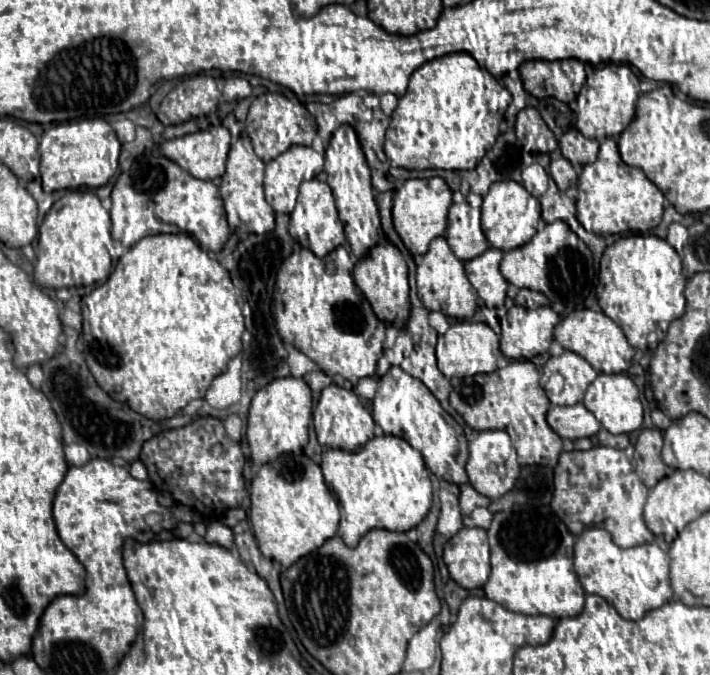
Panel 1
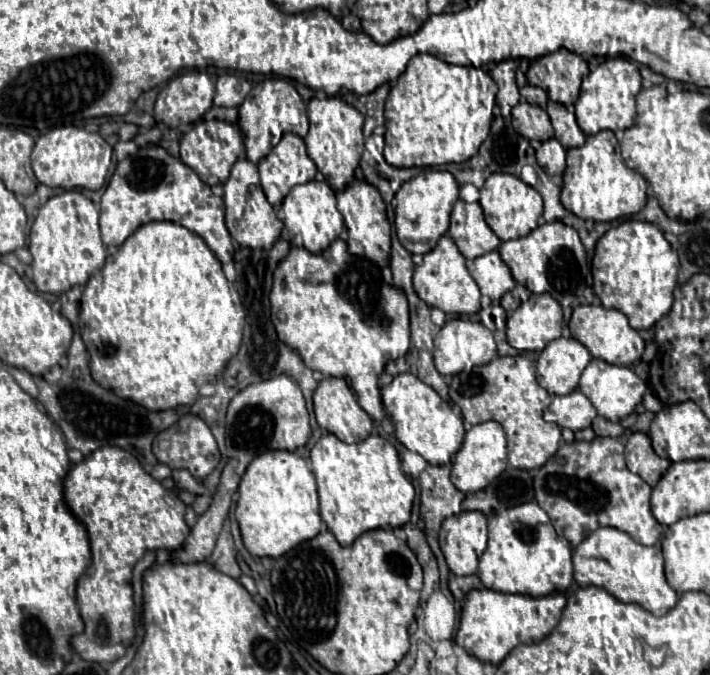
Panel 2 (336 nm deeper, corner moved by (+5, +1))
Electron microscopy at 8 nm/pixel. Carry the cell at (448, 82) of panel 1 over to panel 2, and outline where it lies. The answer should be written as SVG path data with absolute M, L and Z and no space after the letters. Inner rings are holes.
M431 54L413 56L385 102L385 160L397 168L469 160L490 132L495 94L497 86L482 68L453 66Z

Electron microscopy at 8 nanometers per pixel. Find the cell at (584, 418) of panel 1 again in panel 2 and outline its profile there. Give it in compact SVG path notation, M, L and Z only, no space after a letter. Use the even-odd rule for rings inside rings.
M573 390L571 394L565 396L555 396L543 414L547 422L555 422L557 426L569 428L573 432L591 426L595 416L597 416L595 406L581 390Z

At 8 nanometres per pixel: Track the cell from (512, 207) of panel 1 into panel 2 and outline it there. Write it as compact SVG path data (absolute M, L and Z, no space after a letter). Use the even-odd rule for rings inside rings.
M497 172L491 174L483 188L481 188L481 198L479 204L485 212L485 220L491 226L491 230L505 242L505 240L513 240L513 238L521 238L525 234L529 234L531 230L537 228L537 220L543 214L543 200L541 194L531 188L529 184L525 184L523 180L519 180L513 174L505 174L505 172Z

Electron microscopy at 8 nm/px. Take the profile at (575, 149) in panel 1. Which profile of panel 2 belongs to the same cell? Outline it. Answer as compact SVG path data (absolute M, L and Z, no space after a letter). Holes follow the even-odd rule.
M549 100L547 102L547 114L551 118L551 124L553 124L553 130L555 130L555 138L565 148L577 148L577 146L581 146L585 142L585 134L581 132L579 124L575 120L575 114L567 106Z

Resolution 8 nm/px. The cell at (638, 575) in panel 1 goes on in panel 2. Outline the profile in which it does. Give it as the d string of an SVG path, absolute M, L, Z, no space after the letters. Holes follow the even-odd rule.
M617 528L595 530L593 534L589 534L589 538L585 538L573 550L573 576L575 576L575 580L577 580L577 584L581 588L587 588L591 584L597 586L597 588L605 588L617 600L621 600L621 602L635 602L635 604L643 606L645 610L649 610L655 616L663 616L665 612L669 612L677 604L677 592L667 584L665 574L663 574L661 546L643 546L643 544L635 542L629 534L625 534L625 532L617 530Z

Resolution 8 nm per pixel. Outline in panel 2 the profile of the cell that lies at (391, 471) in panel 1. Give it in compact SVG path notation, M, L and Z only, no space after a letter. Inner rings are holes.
M323 434L311 448L313 474L319 488L321 520L341 546L351 546L357 536L375 528L399 528L409 522L415 488L401 472L395 446L371 434L363 442L347 444L333 434Z

